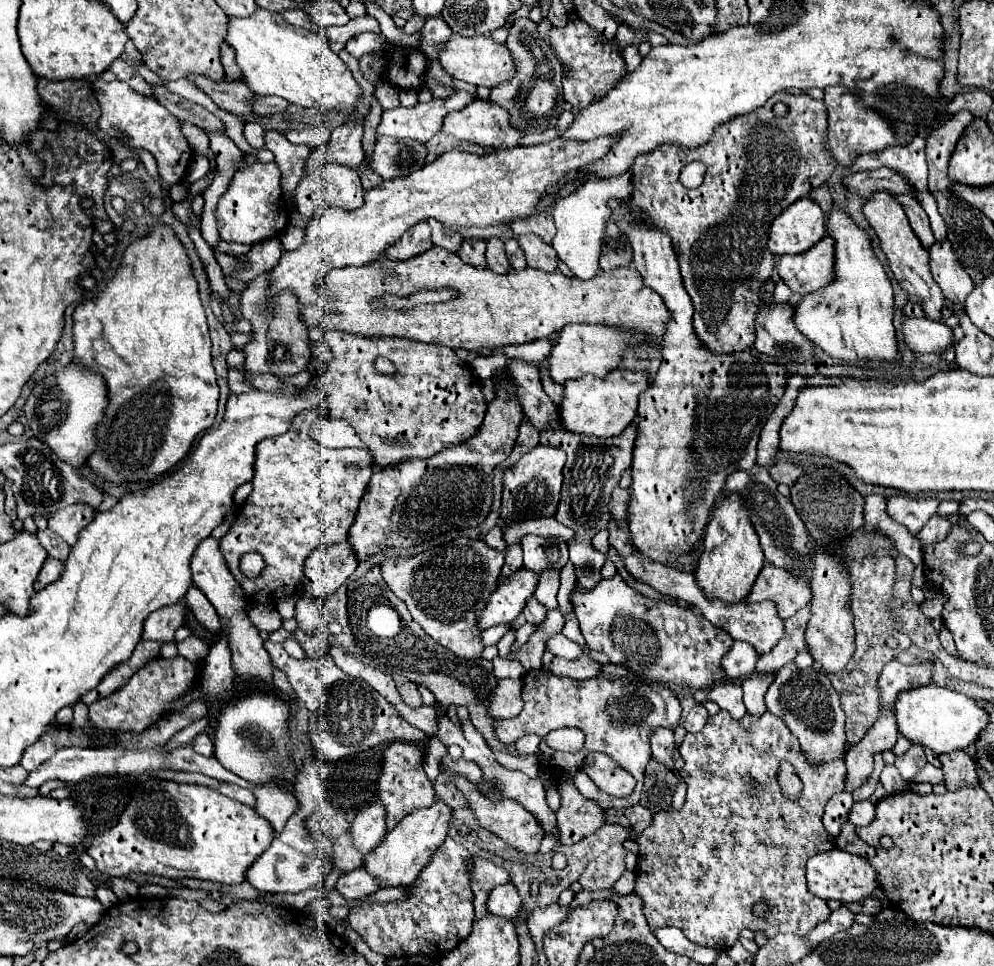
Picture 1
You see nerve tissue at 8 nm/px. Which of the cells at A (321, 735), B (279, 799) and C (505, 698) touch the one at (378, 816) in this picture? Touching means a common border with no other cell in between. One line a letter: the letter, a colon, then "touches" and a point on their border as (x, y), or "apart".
A: apart
B: apart
C: apart

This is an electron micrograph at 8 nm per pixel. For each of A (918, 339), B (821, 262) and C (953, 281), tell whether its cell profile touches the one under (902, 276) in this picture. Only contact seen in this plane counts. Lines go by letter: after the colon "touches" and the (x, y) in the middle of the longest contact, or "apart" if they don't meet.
A: touches (932, 319)
B: apart
C: touches (932, 275)

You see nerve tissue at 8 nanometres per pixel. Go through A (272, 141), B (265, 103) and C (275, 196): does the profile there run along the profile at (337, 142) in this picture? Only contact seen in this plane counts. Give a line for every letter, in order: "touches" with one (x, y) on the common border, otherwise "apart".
A: touches (307, 159)
B: apart
C: apart

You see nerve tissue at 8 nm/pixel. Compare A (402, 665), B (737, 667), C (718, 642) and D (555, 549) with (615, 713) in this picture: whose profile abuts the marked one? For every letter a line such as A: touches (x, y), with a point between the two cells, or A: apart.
A: touches (498, 736)
B: apart
C: touches (648, 682)
D: apart

